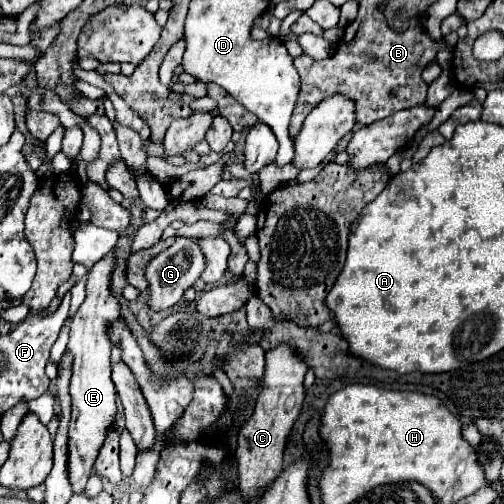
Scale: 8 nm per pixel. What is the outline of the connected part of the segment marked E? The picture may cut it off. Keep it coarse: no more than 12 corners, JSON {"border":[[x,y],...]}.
{"border":[[112,253],[72,315],[68,477],[82,495],[116,419]]}

